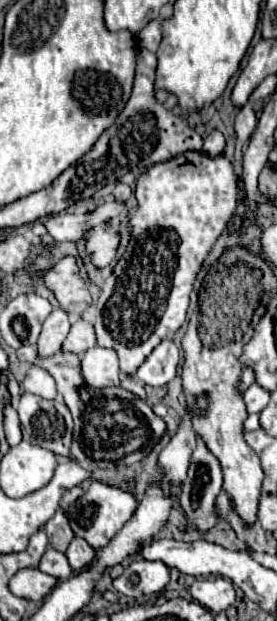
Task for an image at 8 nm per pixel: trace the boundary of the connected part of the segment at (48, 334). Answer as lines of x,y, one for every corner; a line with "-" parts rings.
56,307
44,321
42,333
38,337
38,353
42,353
42,357
56,353
62,347
68,331
70,331
70,317
64,309

